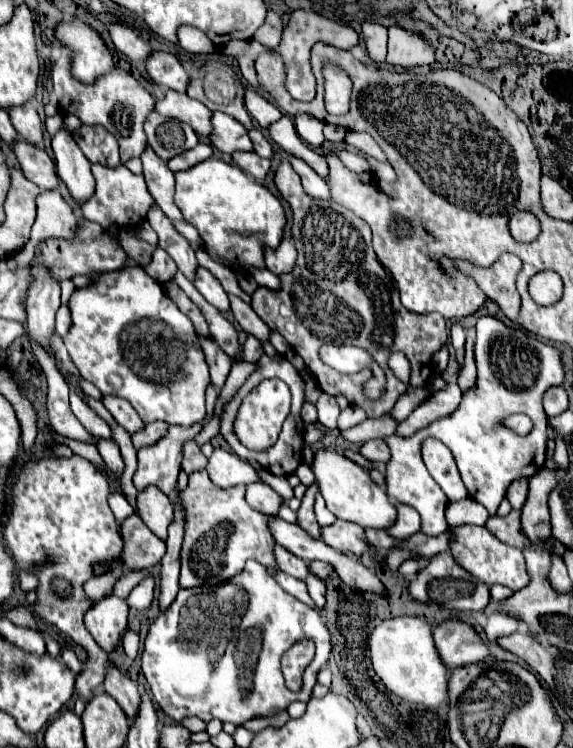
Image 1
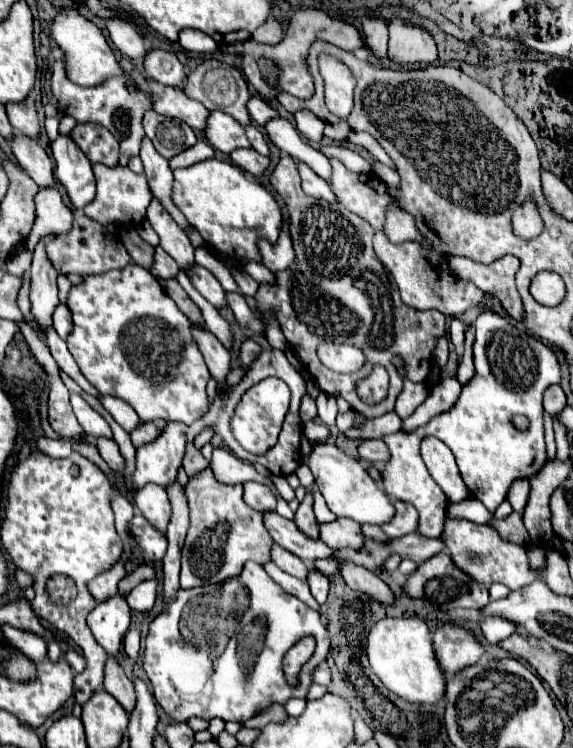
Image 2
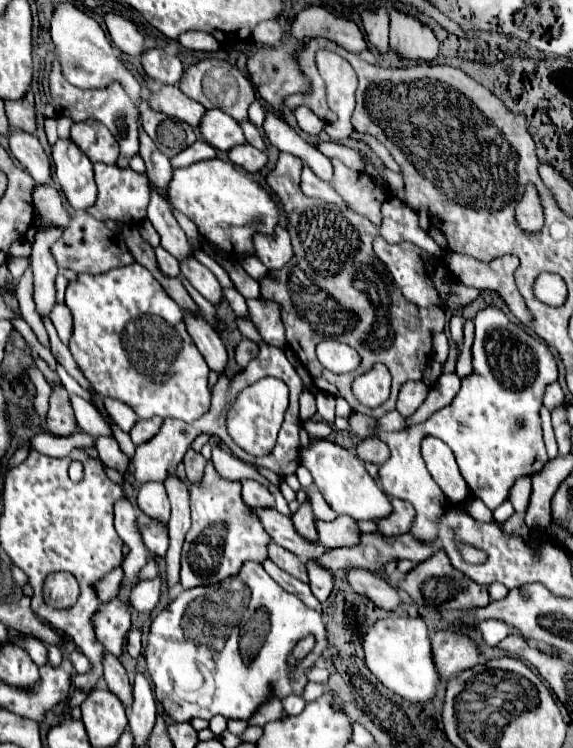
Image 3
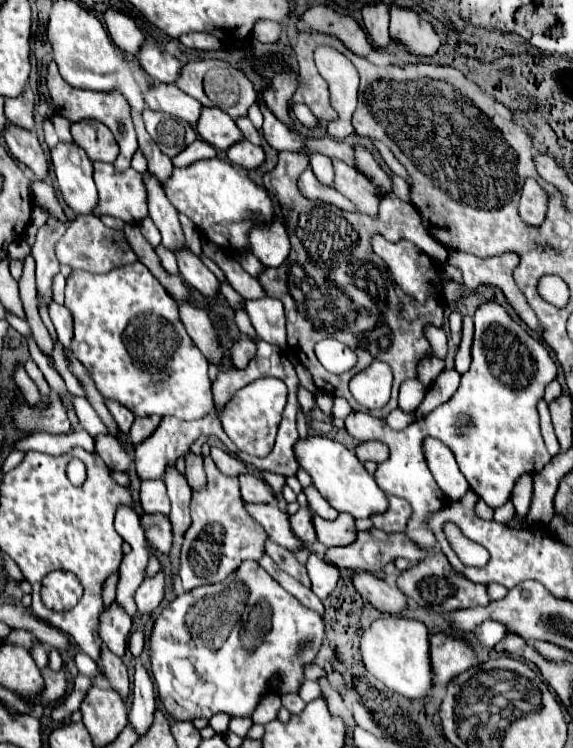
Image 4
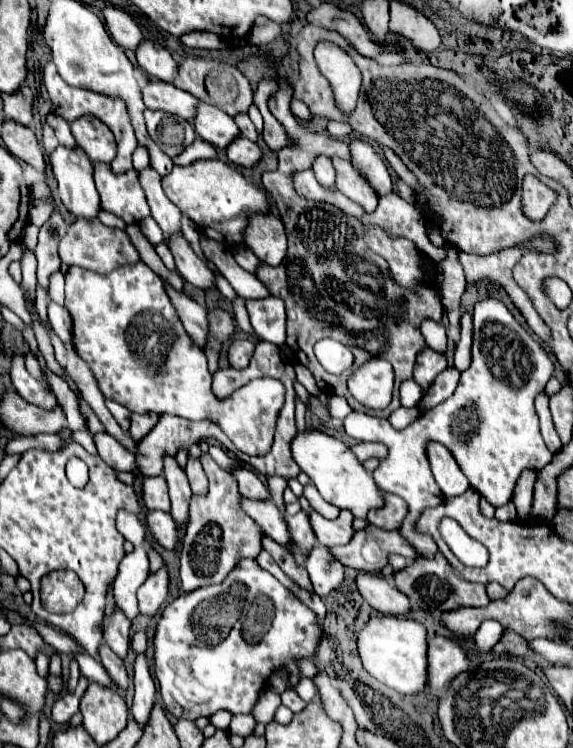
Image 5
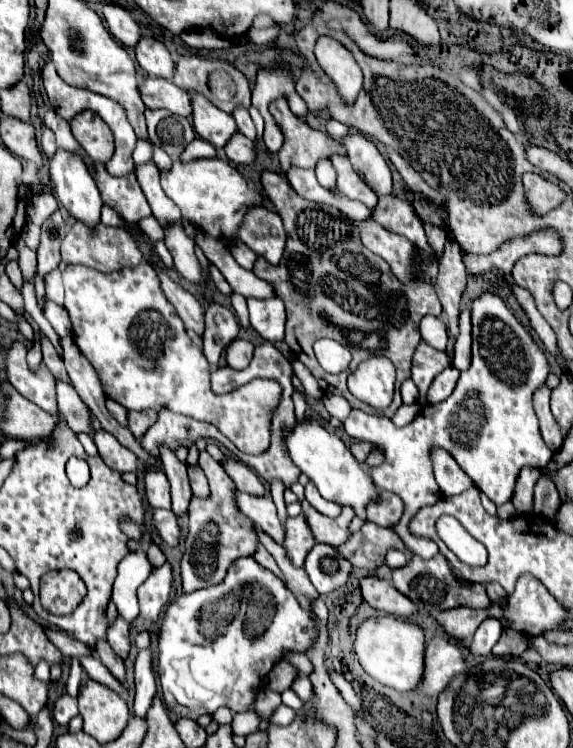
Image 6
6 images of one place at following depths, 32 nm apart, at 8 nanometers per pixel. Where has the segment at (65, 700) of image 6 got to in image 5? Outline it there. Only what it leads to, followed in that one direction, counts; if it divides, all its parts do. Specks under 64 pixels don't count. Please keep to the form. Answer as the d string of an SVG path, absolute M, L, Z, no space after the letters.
M80 676L78 680L78 686L76 686L76 692L74 694L66 694L66 696L60 696L52 708L52 720L58 722L58 724L68 724L68 720L78 712L78 704L80 704L80 698L84 694L84 690L88 688L90 680Z

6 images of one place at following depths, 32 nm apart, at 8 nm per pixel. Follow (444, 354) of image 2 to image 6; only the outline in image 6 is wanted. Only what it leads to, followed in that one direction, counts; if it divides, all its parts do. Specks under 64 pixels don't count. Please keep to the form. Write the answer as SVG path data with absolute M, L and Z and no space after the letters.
M426 316L420 324L420 332L422 332L422 338L426 344L430 344L436 350L446 350L448 334L446 334L446 326L440 318Z

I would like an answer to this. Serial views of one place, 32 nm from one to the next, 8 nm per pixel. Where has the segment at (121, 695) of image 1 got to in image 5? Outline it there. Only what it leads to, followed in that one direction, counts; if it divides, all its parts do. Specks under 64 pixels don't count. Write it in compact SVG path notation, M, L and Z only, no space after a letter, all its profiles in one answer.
M106 644L100 646L100 662L104 664L108 676L112 678L112 682L116 684L116 688L120 690L128 690L128 674L126 674L126 668L124 668L124 662L122 658L118 658Z

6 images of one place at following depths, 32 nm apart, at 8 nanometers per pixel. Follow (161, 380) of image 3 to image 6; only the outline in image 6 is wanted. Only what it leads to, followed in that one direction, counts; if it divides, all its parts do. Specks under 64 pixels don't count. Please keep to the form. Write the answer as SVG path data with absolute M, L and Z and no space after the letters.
M142 262L136 268L112 274L68 266L62 278L66 286L64 308L72 320L74 344L96 370L108 398L136 412L168 408L210 422L246 454L268 450L272 414L280 404L282 386L276 380L258 378L232 394L214 394L210 390L208 360L198 346L192 346L176 310L164 298L160 278L150 264Z

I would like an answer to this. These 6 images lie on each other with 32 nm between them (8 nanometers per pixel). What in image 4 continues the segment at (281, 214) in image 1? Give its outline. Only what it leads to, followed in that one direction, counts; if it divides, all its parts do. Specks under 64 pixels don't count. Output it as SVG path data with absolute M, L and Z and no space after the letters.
M210 158L198 160L188 168L174 168L164 192L178 212L186 214L202 232L202 236L222 250L244 252L250 248L248 232L258 224L272 224L276 218L274 204L264 188L254 184L234 164Z

